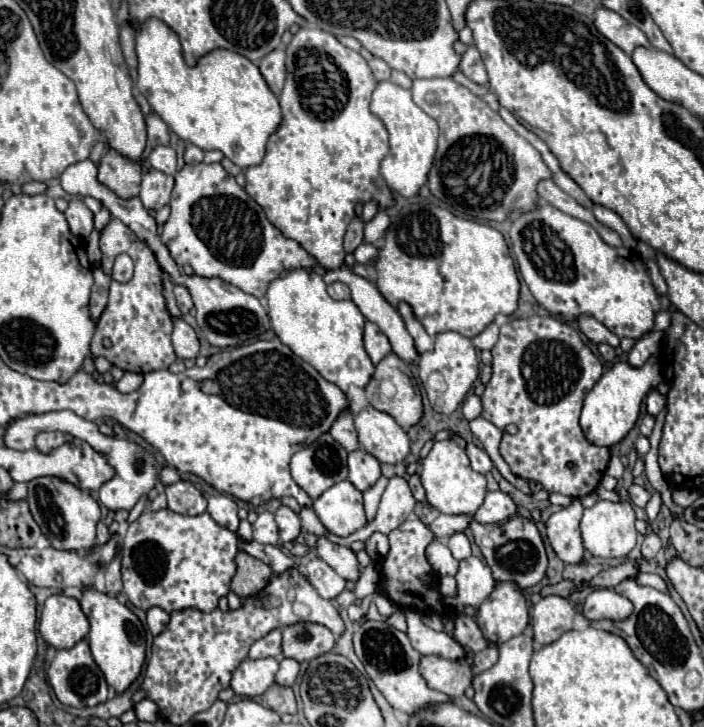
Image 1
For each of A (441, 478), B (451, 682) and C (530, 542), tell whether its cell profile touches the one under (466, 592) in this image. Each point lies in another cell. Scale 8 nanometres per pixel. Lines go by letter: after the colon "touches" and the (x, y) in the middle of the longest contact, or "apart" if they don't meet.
A: apart
B: apart
C: touches (490, 569)

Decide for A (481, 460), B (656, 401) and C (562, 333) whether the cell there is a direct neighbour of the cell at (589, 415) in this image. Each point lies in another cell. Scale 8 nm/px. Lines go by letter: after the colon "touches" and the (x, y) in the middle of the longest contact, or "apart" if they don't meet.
A: apart
B: touches (648, 392)
C: touches (581, 411)

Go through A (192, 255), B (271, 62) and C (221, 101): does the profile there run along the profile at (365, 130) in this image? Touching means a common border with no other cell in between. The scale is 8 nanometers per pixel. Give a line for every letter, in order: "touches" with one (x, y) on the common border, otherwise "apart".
A: touches (278, 228)
B: touches (286, 71)
C: touches (271, 135)

